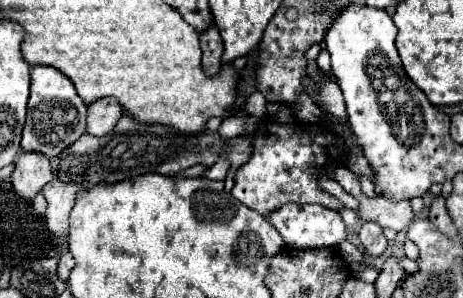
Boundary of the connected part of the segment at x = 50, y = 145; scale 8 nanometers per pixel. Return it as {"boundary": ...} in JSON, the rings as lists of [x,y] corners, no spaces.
{"boundary":[[[32,67],[30,71],[30,99],[28,117],[22,133],[22,149],[42,153],[48,159],[58,157],[82,133],[86,133],[86,103],[78,97],[72,81],[54,67]]]}

